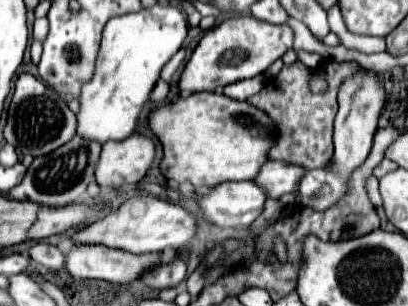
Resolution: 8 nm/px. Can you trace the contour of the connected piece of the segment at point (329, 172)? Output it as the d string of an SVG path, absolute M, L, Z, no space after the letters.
M363 70L361 74L355 74L353 78L345 80L345 84L341 84L339 112L335 116L335 134L333 134L335 154L329 164L317 170L309 170L307 176L301 180L301 188L297 196L299 206L309 206L317 212L323 212L345 198L345 194L349 192L349 182L353 172L369 156L383 104L385 104L385 94L381 88L381 78L375 72Z

